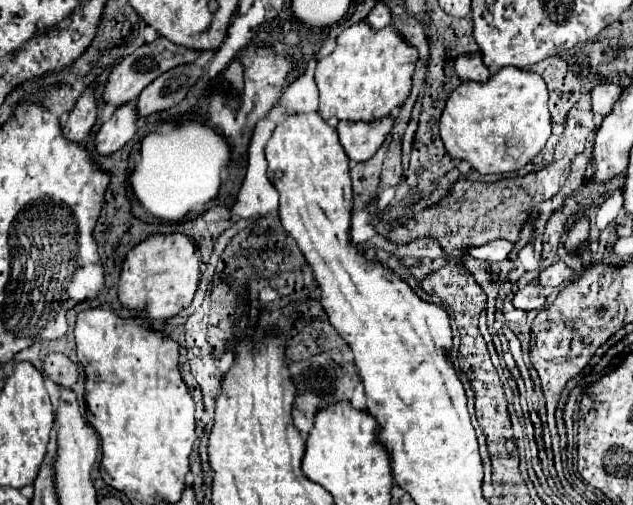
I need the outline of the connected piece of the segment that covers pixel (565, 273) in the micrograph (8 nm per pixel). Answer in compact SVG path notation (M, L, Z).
M556 262L540 272L540 284L556 288L556 286L562 286L564 282L568 282L572 278L572 274L574 274L574 270L568 264Z

